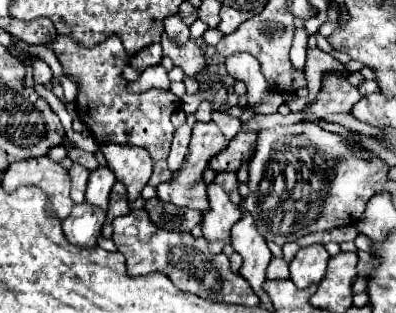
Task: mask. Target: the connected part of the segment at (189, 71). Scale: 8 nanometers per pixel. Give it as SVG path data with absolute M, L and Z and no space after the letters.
M163 33L161 45L163 45L165 55L173 61L173 65L183 69L185 77L195 77L197 73L203 71L205 59L203 59L203 53L201 53L199 45L197 45L193 39L189 39L185 45L175 45L175 43L173 43L171 39L167 39L165 33Z

